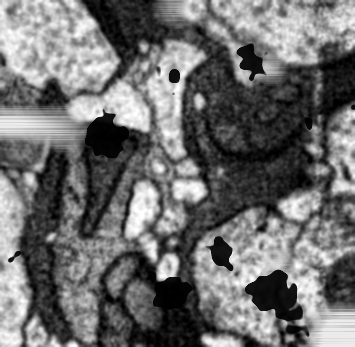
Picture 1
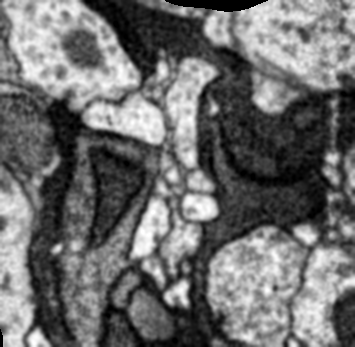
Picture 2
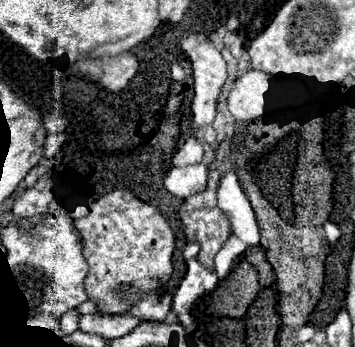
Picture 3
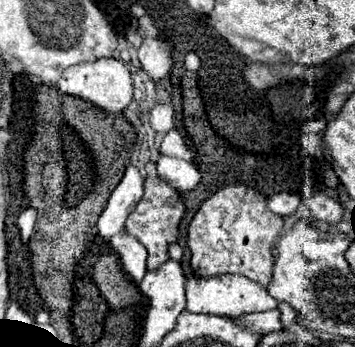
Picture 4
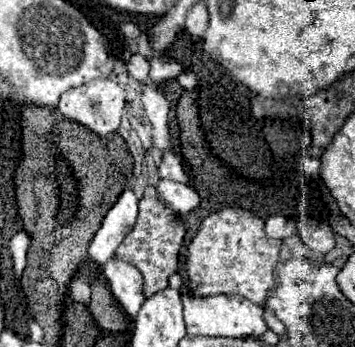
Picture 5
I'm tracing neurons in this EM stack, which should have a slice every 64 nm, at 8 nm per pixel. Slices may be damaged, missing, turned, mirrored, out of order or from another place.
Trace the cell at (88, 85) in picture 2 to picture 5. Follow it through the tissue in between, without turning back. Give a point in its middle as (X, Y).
(41, 43)

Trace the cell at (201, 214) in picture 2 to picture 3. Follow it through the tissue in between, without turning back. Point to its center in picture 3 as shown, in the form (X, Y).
(184, 181)

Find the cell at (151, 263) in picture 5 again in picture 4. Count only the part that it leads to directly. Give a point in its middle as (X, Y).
(155, 224)

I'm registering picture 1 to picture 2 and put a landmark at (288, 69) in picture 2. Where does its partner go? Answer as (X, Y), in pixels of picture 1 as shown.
(270, 48)

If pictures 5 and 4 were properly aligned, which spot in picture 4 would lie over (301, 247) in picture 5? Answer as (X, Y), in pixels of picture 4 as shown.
(305, 223)

